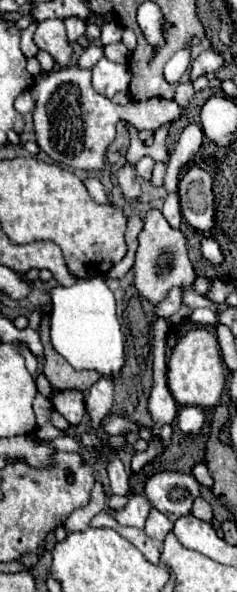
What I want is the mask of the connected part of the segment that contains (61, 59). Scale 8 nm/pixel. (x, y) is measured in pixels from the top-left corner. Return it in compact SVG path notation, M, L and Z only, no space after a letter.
M60 19L38 23L38 29L34 33L34 41L40 49L48 51L60 65L68 63L68 59L72 57L72 47L66 39L66 29Z

